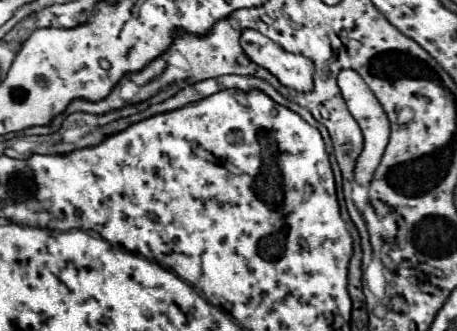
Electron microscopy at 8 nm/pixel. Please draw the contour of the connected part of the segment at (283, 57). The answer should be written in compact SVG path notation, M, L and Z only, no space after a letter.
M255 29L241 33L241 47L251 61L273 73L283 85L295 91L313 89L313 63L305 55L290 55Z

